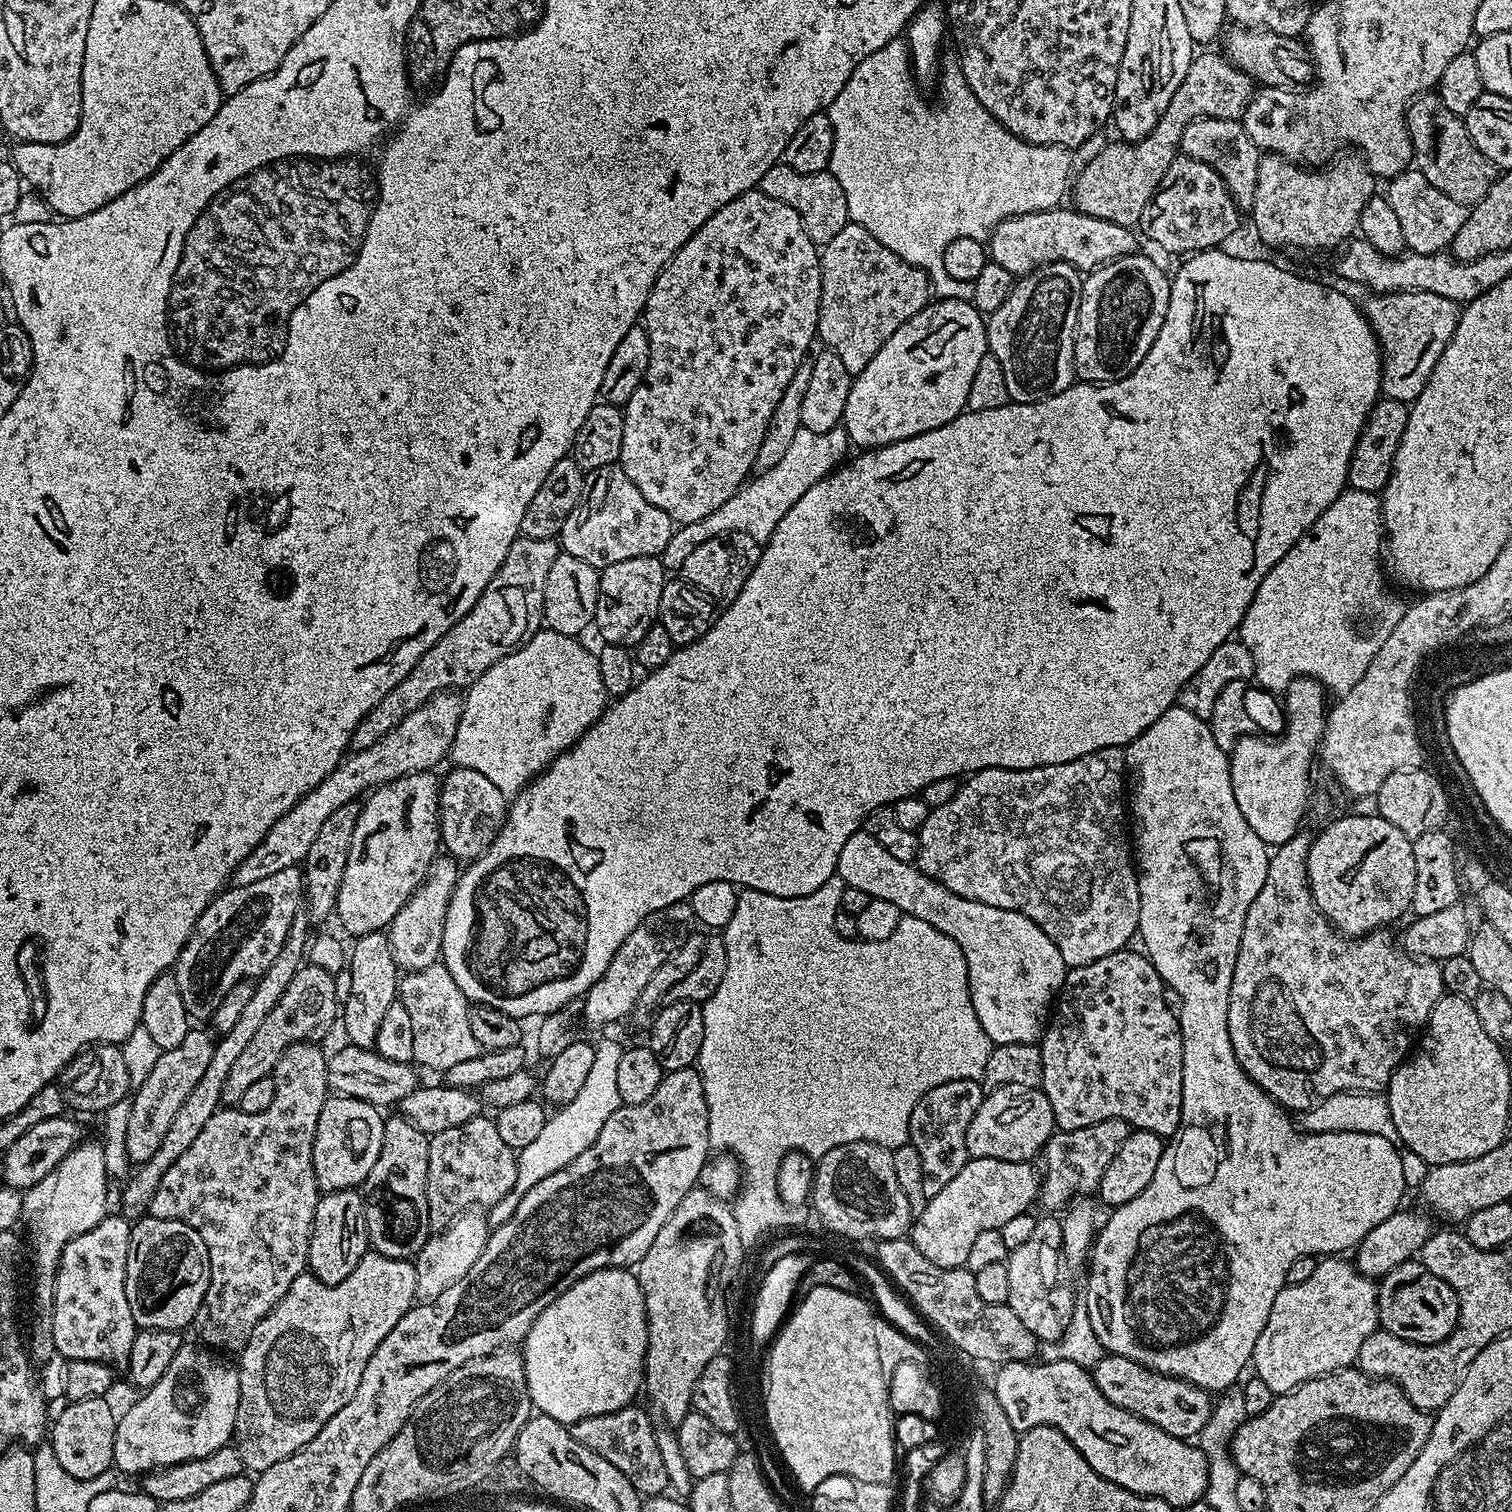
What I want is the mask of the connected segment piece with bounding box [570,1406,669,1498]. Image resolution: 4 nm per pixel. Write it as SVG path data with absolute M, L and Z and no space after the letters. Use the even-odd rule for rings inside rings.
M629 1406L610 1414L587 1416L570 1425L570 1431L574 1442L582 1442L586 1450L594 1450L594 1454L606 1458L610 1466L622 1470L630 1486L634 1486L641 1497L659 1496L669 1491L666 1465L662 1463L662 1454L658 1450L654 1423L642 1409L636 1407Z

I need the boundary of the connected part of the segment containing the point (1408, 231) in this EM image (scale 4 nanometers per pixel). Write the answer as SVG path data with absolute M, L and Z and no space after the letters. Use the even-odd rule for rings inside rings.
M1418 170L1399 172L1387 181L1386 199L1394 209L1394 215L1402 226L1402 238L1407 251L1418 254L1434 254L1443 252L1451 245L1454 234L1462 230L1462 222L1466 222L1468 208L1454 202L1454 198L1446 198L1442 190L1430 186L1426 178Z

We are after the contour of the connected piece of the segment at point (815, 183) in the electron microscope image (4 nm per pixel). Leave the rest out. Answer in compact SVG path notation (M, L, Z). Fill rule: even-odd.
M781 162L770 166L770 170L762 174L758 188L770 198L778 198L778 202L786 202L786 206L798 210L798 218L802 218L806 234L818 246L828 244L830 238L834 238L834 234L838 234L838 230L850 222L846 210L846 194L842 194L842 186L838 186L838 178L834 178L831 171L802 174Z

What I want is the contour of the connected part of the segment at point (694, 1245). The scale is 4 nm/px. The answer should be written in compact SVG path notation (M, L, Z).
M703 1186L692 1188L690 1194L686 1194L686 1198L682 1198L682 1202L678 1202L678 1210L674 1210L674 1214L670 1214L670 1218L666 1218L666 1226L662 1226L662 1230L658 1230L658 1238L654 1238L650 1250L646 1250L646 1258L640 1260L634 1272L636 1279L640 1281L640 1289L644 1295L644 1305L648 1315L648 1349L644 1359L643 1387L646 1389L646 1396L648 1392L649 1398L652 1399L653 1406L660 1411L660 1416L664 1419L661 1421L668 1426L680 1424L682 1418L686 1418L686 1414L693 1411L694 1386L698 1386L698 1378L702 1378L702 1370L706 1370L706 1362L710 1362L710 1358L721 1355L725 1351L724 1343L728 1340L728 1291L735 1286L736 1279L740 1276L740 1267L744 1264L746 1246L742 1242L742 1234L738 1234L735 1211L729 1205L727 1208L724 1204L727 1203L721 1197L713 1196L707 1188Z

